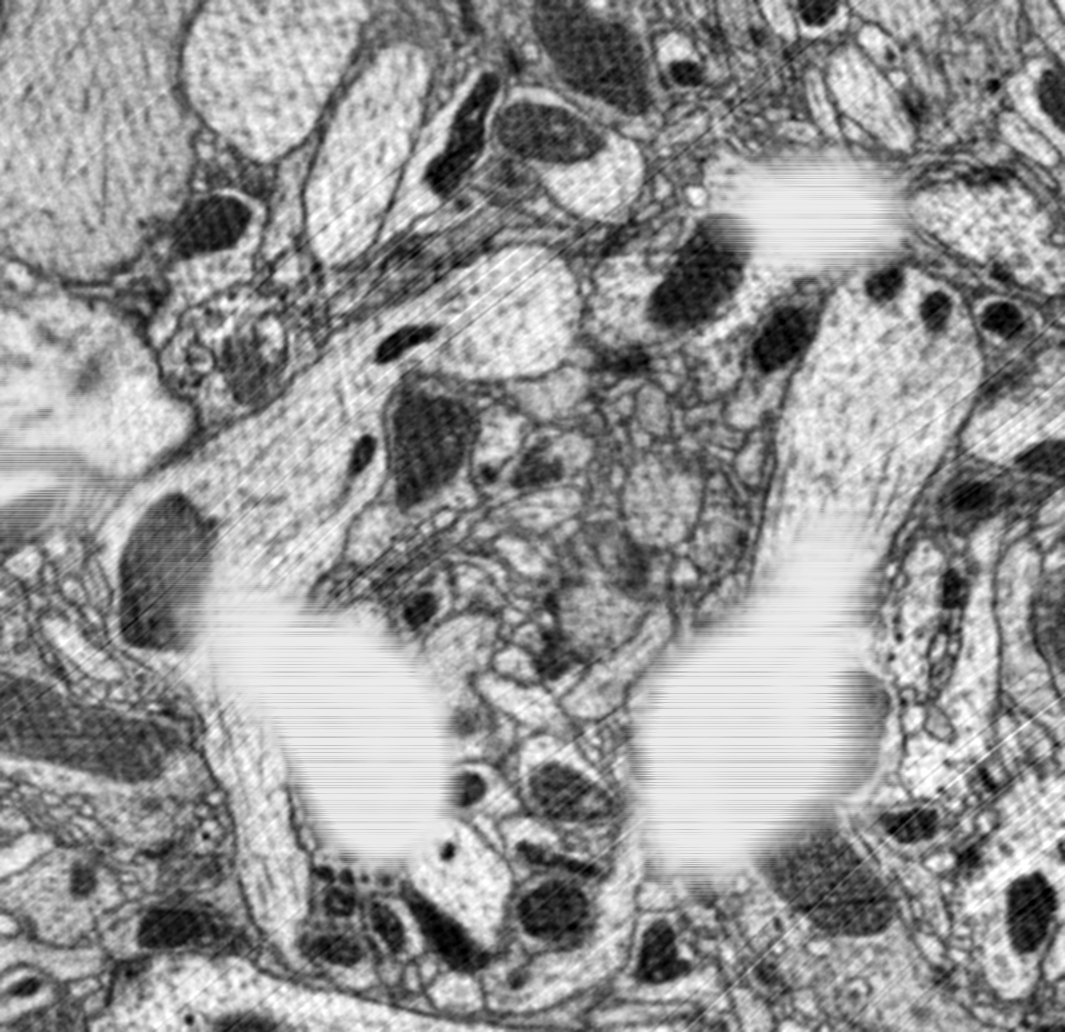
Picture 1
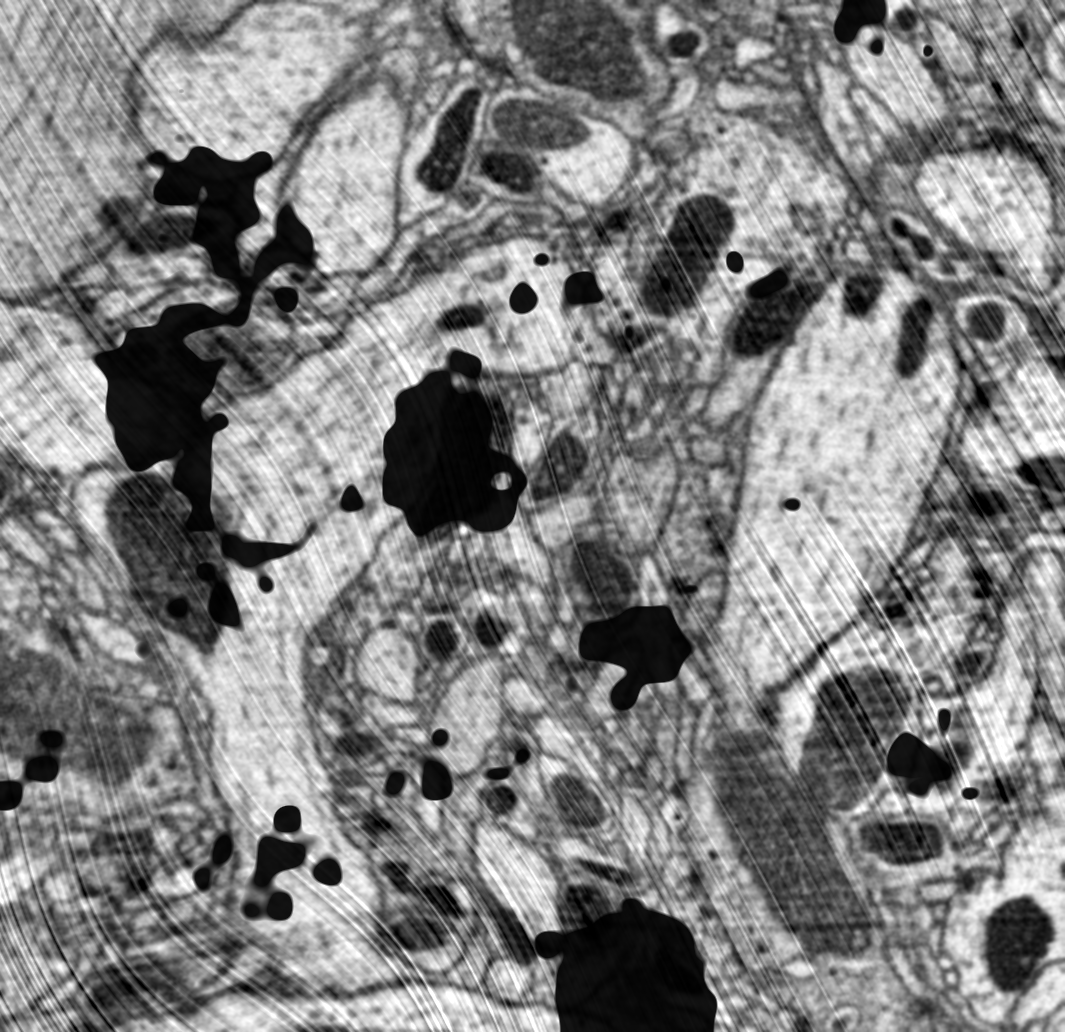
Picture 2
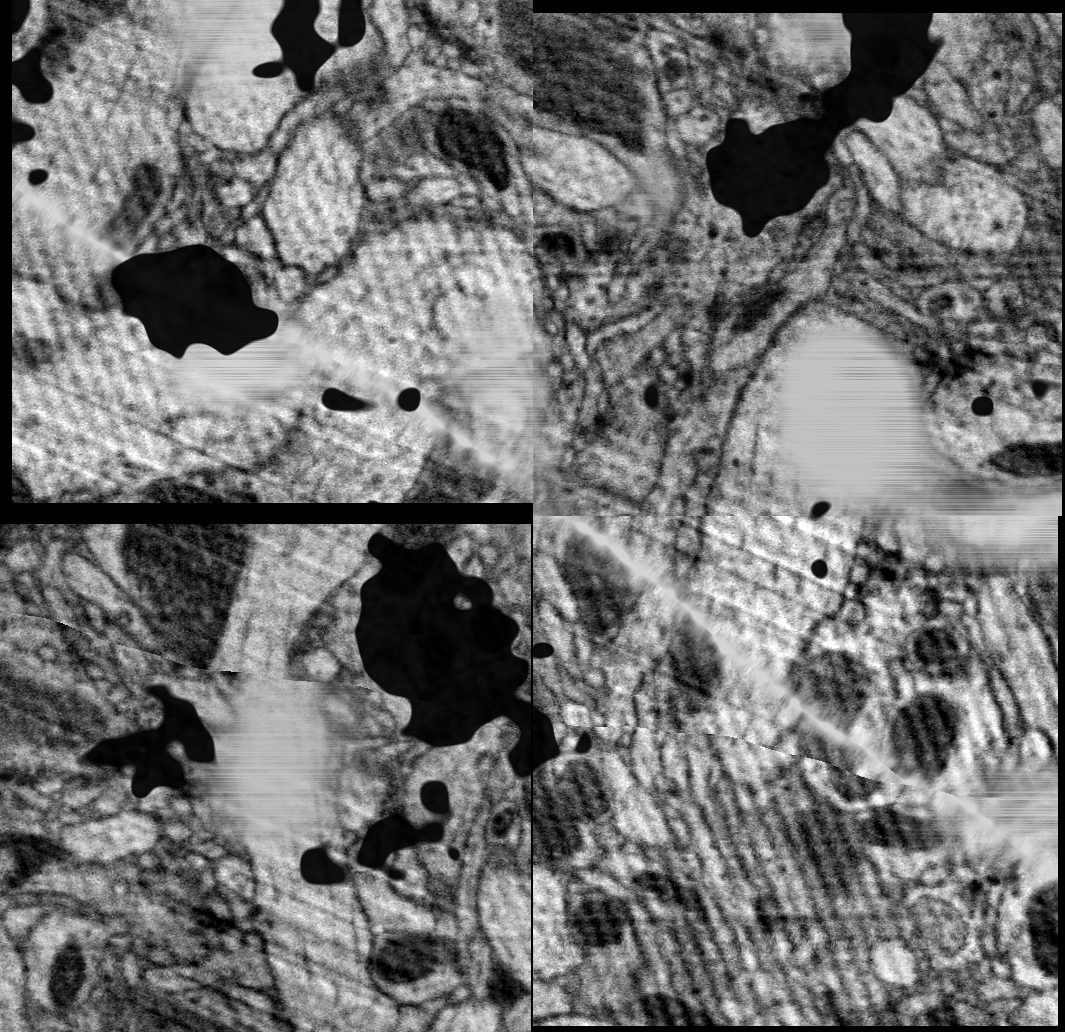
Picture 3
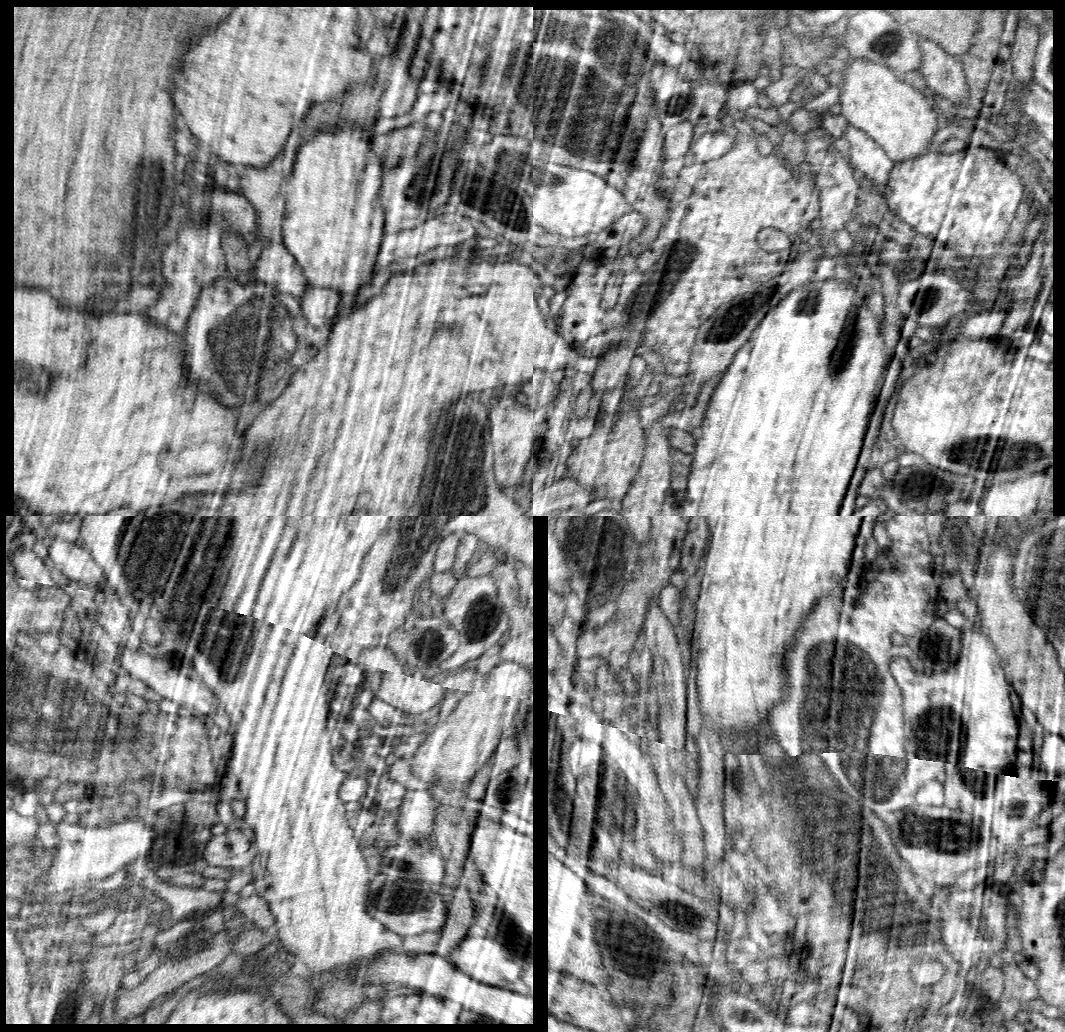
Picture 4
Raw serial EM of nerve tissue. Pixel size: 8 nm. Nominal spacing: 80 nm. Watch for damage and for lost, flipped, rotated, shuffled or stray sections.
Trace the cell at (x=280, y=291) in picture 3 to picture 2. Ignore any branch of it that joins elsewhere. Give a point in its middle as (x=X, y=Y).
(x=333, y=299)

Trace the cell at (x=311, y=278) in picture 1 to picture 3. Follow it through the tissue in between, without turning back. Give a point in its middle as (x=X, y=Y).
(x=253, y=234)

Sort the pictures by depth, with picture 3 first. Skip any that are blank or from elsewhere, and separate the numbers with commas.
3, 4, 2, 1

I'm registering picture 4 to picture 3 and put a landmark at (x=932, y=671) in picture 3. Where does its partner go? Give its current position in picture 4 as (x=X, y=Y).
(x=939, y=673)

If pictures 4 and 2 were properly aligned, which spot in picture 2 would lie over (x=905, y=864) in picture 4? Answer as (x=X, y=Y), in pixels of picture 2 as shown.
(x=848, y=869)

